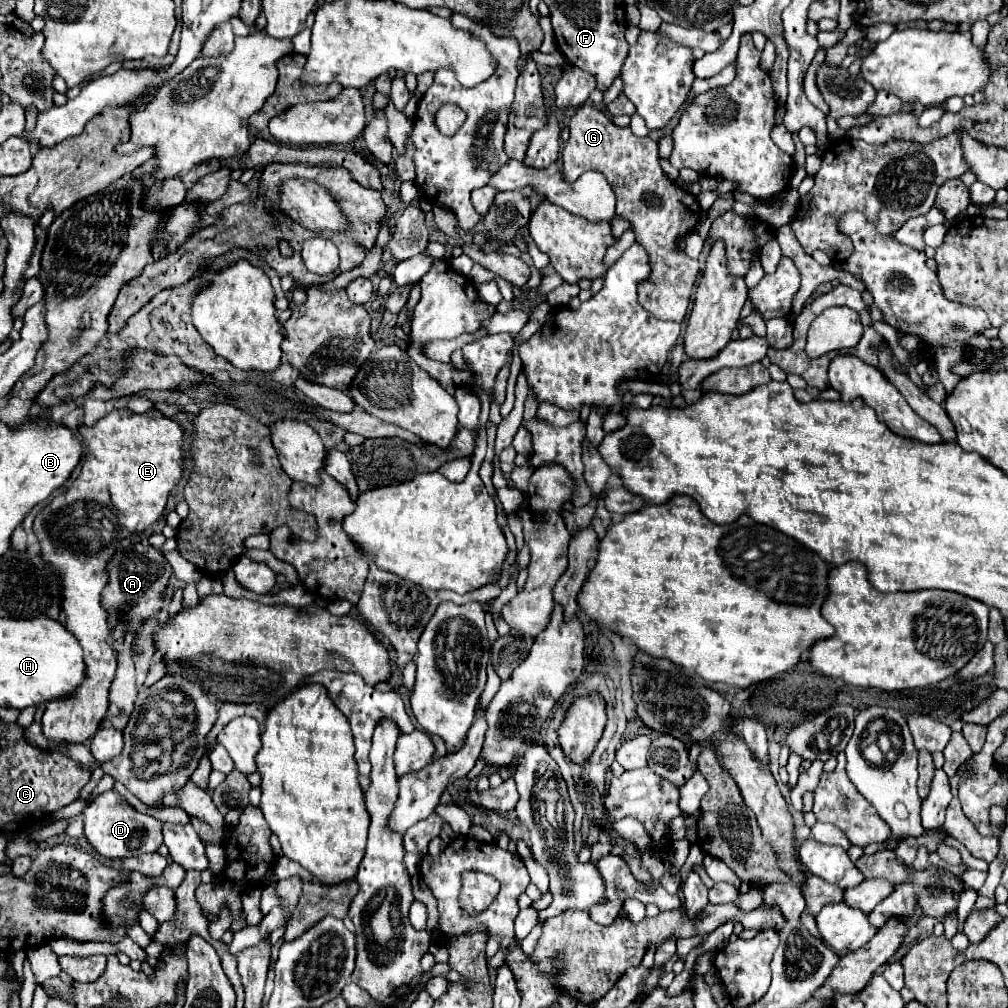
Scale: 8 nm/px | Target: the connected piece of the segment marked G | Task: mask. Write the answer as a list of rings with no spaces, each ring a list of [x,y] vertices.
[[[591,103],[581,105],[569,119],[571,135],[563,145],[563,179],[572,183],[585,171],[601,171],[617,195],[617,215],[631,221],[637,241],[647,249],[651,277],[639,283],[637,297],[651,315],[663,321],[683,321],[699,263],[685,253],[675,253],[675,241],[693,231],[699,221],[695,195],[677,187],[661,169],[657,145],[651,137],[635,137],[629,127],[617,127],[611,117]]]

